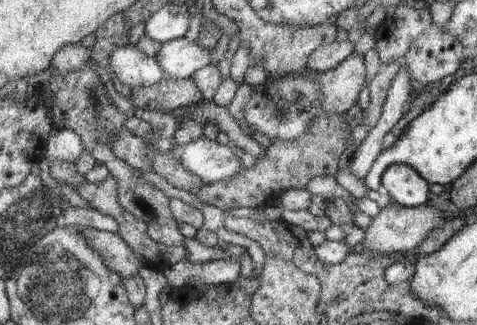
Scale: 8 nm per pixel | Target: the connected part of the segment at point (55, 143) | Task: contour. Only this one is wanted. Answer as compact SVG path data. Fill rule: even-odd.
M57 129L50 135L50 140L46 141L44 154L50 161L65 160L66 162L75 162L84 151L81 136L76 131Z

